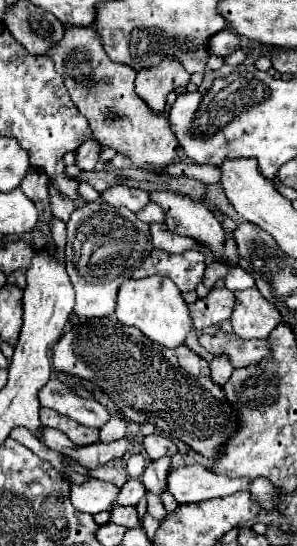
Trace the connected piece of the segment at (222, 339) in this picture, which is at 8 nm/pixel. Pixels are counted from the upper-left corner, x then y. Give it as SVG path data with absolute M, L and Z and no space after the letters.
M218 332L216 336L202 334L200 344L208 350L210 356L226 354L234 368L258 364L264 358L270 358L270 344L268 340L240 340L238 336L228 336L224 332Z

